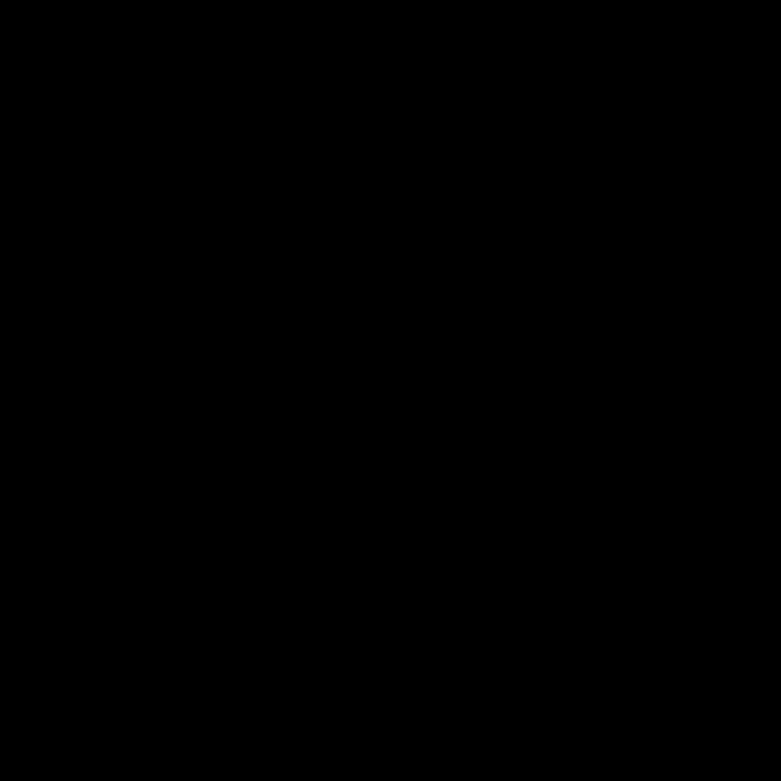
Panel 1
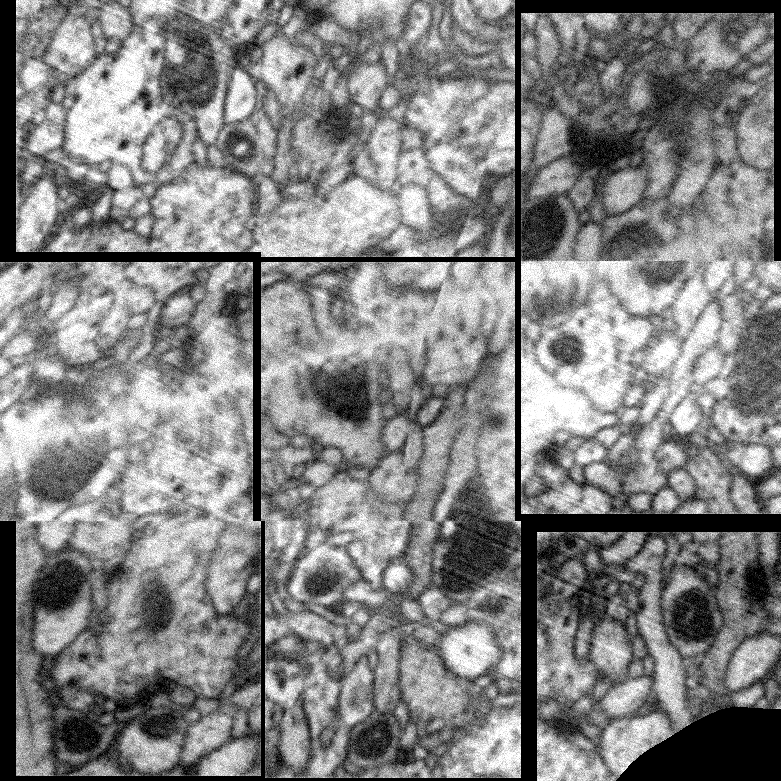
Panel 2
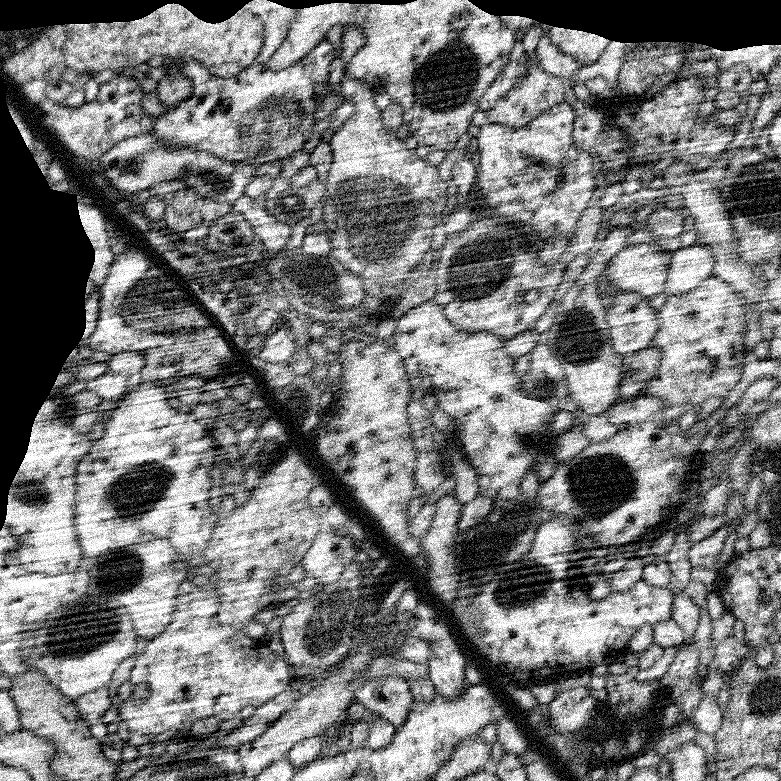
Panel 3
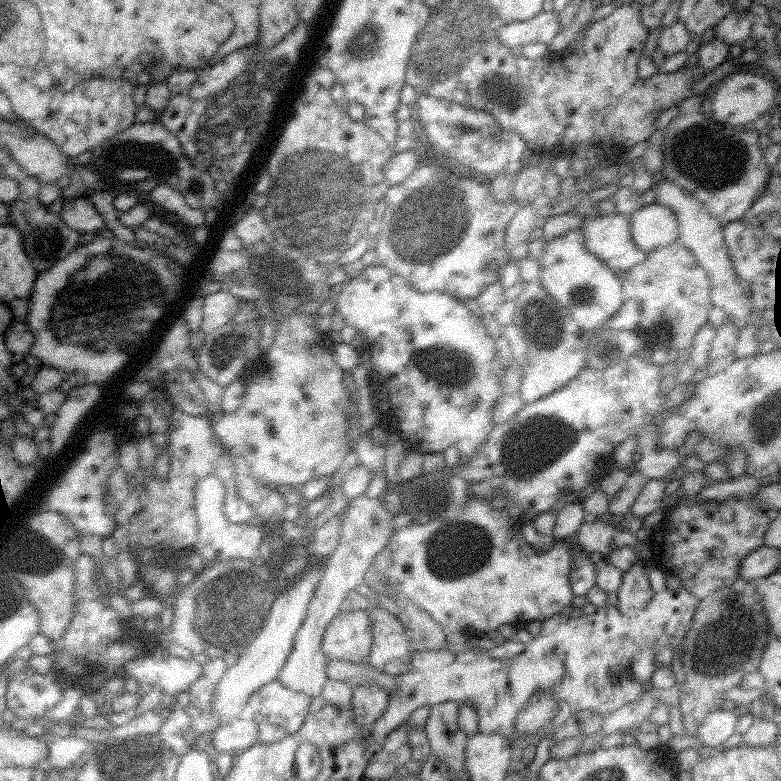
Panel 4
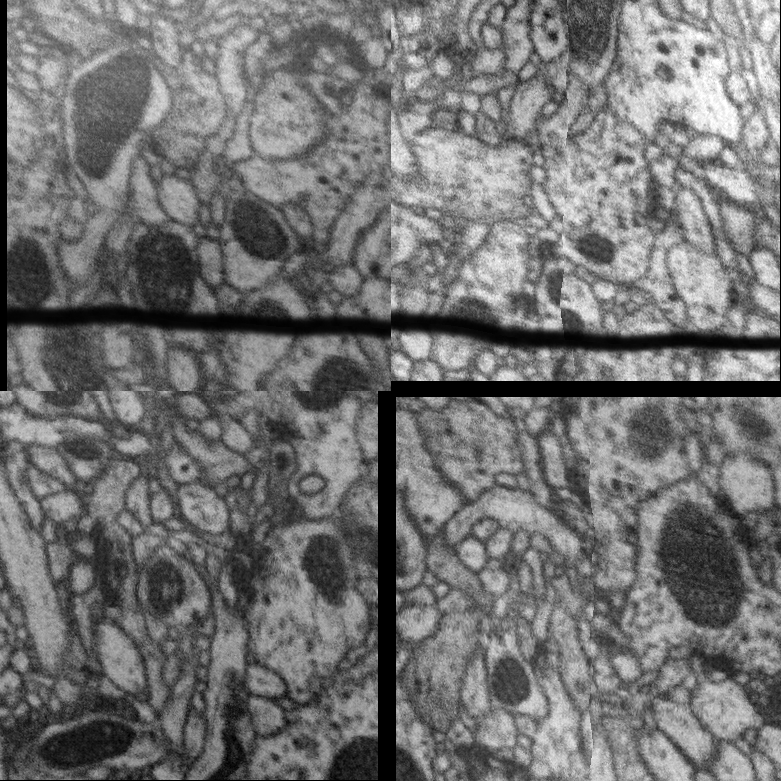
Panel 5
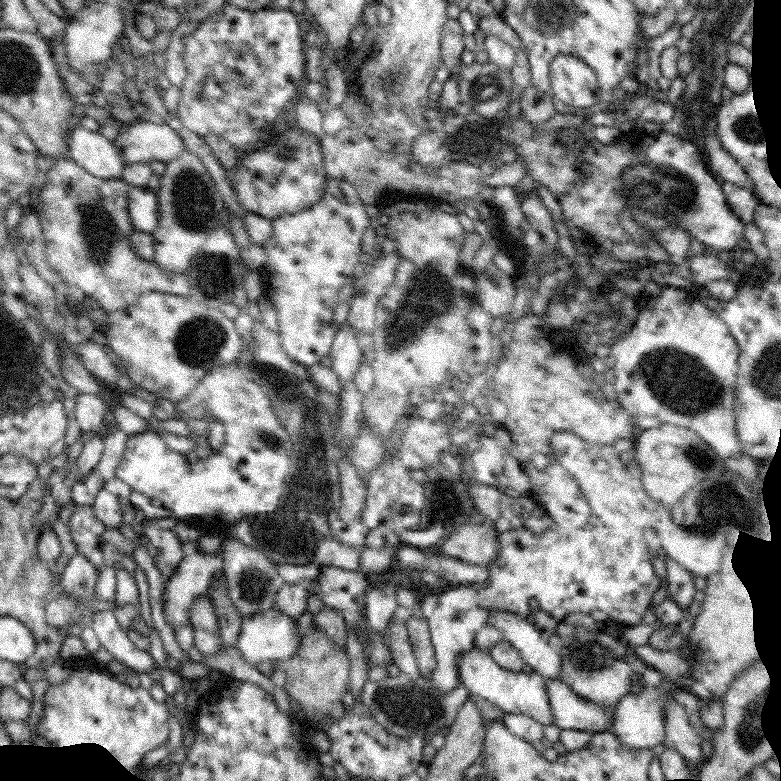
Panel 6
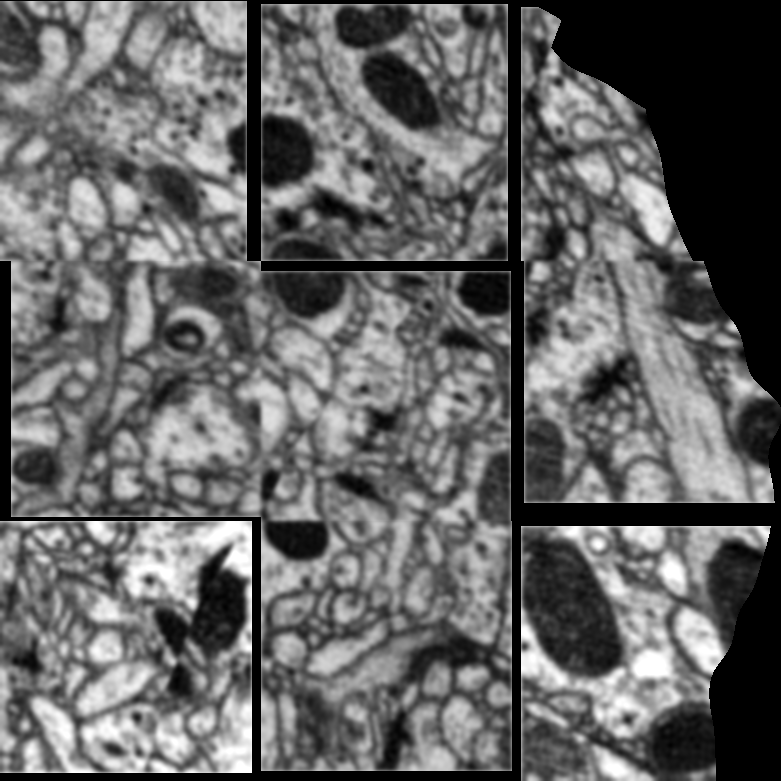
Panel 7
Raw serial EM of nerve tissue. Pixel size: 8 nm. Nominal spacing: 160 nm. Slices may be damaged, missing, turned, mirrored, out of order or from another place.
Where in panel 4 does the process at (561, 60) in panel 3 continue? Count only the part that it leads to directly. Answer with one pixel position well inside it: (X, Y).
(543, 30)

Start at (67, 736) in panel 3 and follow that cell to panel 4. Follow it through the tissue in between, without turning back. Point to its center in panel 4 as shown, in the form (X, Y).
(9, 748)

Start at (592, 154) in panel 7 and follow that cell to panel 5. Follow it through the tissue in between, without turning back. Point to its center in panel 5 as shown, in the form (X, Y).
(697, 230)

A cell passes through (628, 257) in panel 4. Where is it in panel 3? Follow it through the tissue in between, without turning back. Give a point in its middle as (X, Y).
(643, 269)

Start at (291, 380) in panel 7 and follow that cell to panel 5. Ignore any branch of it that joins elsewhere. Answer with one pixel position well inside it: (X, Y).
(414, 340)

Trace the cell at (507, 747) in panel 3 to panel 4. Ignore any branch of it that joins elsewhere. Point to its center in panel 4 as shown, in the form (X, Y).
(446, 739)

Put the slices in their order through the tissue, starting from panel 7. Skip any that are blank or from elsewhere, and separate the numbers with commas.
7, 5, 2, 6, 3, 4

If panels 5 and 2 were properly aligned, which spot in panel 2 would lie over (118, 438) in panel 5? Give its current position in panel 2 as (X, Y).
(703, 442)

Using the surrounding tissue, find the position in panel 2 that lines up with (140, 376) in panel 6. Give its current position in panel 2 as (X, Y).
(633, 381)

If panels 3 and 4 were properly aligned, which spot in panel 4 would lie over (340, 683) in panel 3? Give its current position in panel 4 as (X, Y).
(249, 673)

